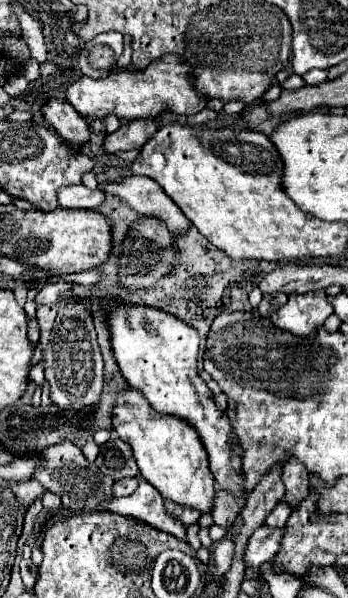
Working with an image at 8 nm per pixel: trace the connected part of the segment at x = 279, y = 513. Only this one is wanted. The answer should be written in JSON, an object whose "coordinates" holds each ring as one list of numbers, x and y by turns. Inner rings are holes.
{"coordinates":[[279,500,277,506,273,508,273,512,267,516,265,526,269,526,269,528,283,528,283,524,287,522,291,510,293,510,293,508,291,508,285,500]]}

